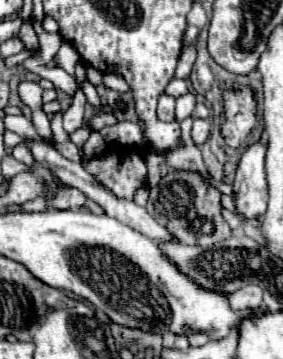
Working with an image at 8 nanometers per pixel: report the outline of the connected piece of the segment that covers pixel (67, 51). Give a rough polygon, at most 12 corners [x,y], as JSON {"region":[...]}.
{"region":[[66,42],[56,54],[58,66],[74,76],[80,54]]}

